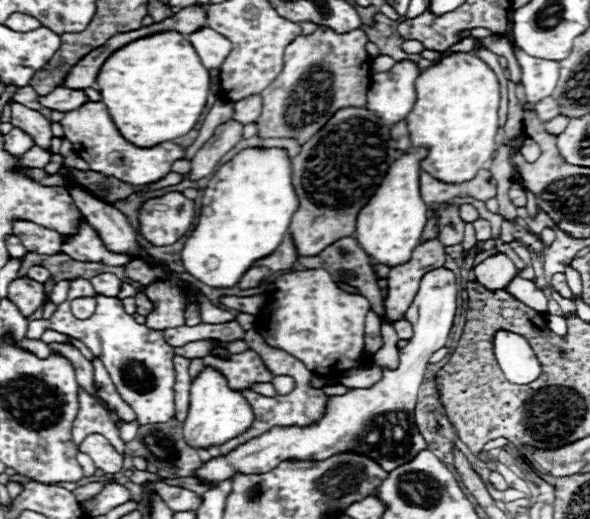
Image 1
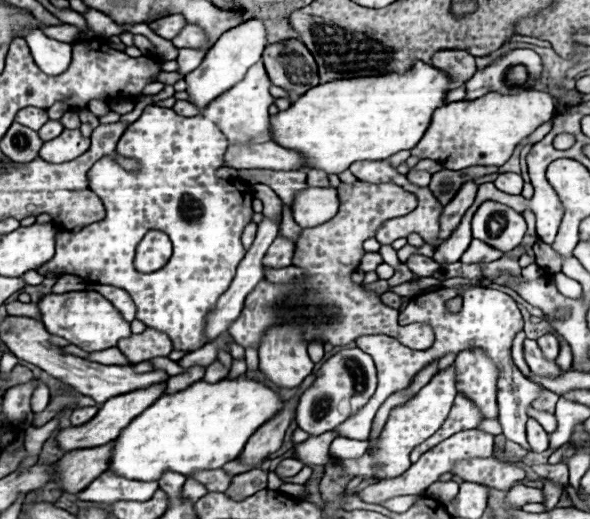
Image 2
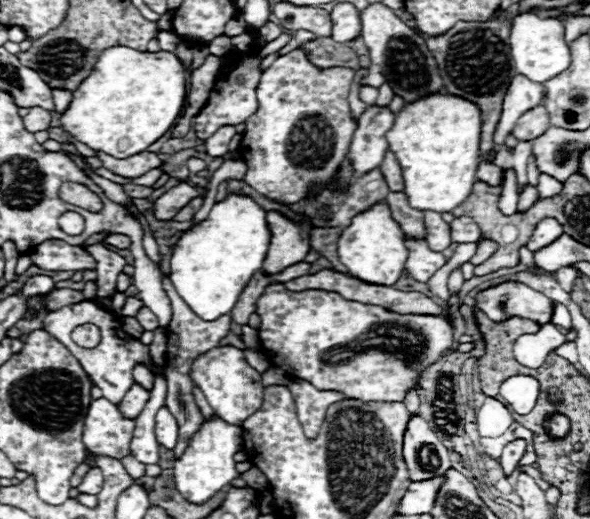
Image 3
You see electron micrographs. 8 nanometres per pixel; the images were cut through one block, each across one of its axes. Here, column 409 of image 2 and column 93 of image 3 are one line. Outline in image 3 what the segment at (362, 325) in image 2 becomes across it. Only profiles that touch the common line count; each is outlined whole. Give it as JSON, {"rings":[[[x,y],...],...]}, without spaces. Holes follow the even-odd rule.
{"rings":[[[62,184],[60,198],[66,200],[68,204],[82,206],[84,210],[90,210],[90,212],[100,212],[102,208],[100,196],[96,196],[92,190],[88,190],[82,184]],[[83,324],[75,328],[72,339],[81,347],[92,348],[100,342],[100,330],[92,324]]]}

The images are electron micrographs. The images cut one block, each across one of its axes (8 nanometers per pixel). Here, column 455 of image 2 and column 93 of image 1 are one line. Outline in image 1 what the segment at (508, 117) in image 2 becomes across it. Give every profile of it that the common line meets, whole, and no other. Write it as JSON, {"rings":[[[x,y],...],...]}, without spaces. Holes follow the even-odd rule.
{"rings":[[[86,102],[80,108],[66,112],[60,120],[66,138],[74,144],[76,154],[90,164],[90,170],[102,172],[106,176],[114,176],[122,182],[128,182],[132,186],[146,186],[150,182],[160,180],[170,172],[170,166],[184,156],[184,148],[162,142],[152,148],[138,148],[122,138],[122,134],[116,130],[108,108],[102,102]]]}

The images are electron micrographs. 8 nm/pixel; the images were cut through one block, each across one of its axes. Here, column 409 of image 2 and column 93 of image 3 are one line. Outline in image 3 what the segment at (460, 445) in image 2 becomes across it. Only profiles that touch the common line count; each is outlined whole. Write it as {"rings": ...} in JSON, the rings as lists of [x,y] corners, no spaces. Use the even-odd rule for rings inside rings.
{"rings":[[[92,468],[92,470],[84,476],[82,484],[78,486],[78,492],[80,492],[80,494],[98,494],[98,492],[102,490],[102,486],[104,486],[104,478],[102,478],[100,468]]]}

